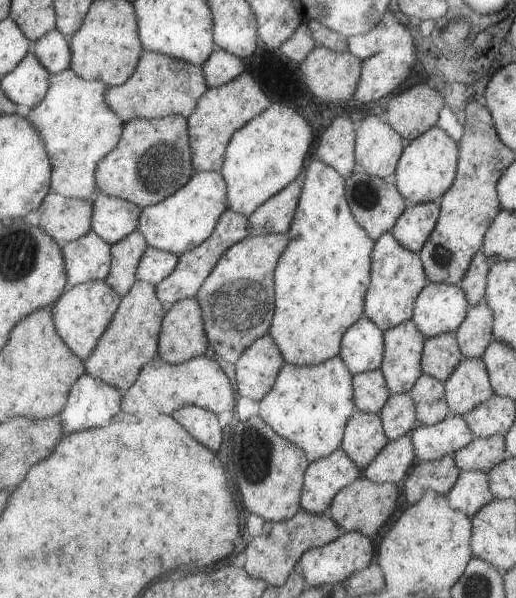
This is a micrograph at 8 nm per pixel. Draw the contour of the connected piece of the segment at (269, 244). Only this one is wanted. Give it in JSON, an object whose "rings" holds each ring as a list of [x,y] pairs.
{"rings":[[[302,171],[288,185],[261,203],[256,209],[245,218],[249,235],[237,241],[224,251],[223,255],[216,262],[216,265],[209,271],[206,279],[198,288],[195,298],[201,307],[201,318],[203,321],[205,336],[214,353],[217,353],[228,361],[234,363],[238,356],[255,340],[269,333],[269,327],[275,308],[275,293],[273,292],[273,271],[278,258],[282,255],[290,238],[289,232],[291,219],[303,184]]]}

